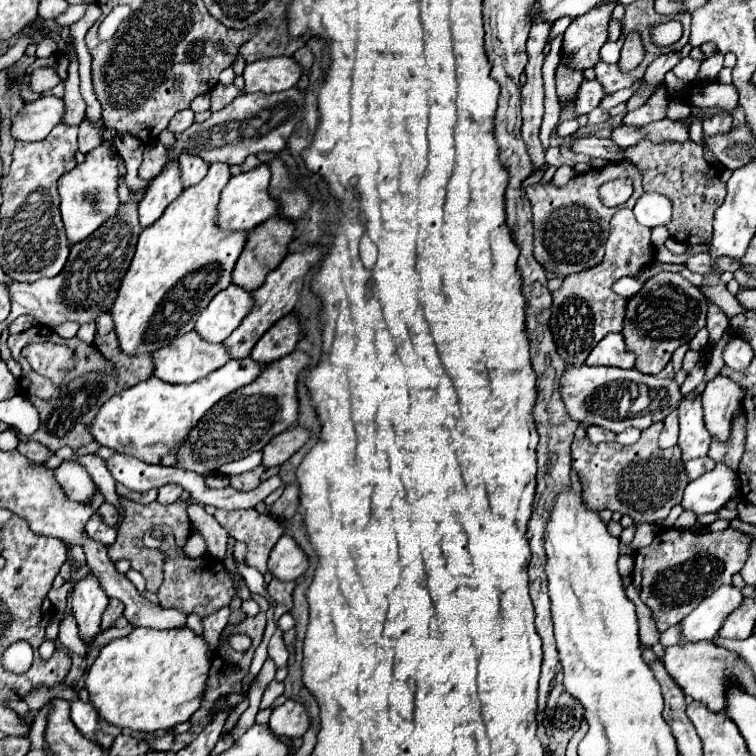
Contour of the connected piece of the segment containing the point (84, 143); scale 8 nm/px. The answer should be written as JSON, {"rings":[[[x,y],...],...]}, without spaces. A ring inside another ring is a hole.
{"rings":[[[88,118],[80,124],[80,134],[78,134],[78,150],[82,154],[88,154],[92,148],[96,148],[102,138],[100,138],[100,132],[104,130],[104,122],[90,122]]]}

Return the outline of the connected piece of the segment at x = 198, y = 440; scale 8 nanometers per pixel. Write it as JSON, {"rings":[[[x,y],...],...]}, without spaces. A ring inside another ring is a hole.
{"rings":[[[294,350],[292,354],[268,364],[252,384],[220,400],[216,408],[212,408],[212,412],[208,412],[200,420],[200,424],[190,432],[188,440],[180,446],[176,466],[204,474],[218,468],[220,464],[246,458],[248,454],[264,448],[276,434],[288,430],[300,414],[296,380],[308,366],[308,362],[308,354]]]}

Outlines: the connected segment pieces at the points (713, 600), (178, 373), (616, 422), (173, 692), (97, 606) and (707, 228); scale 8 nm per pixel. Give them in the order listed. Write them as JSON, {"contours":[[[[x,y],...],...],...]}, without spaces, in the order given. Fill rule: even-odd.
{"contours":[[[[734,584],[720,586],[712,596],[704,598],[692,614],[688,614],[682,620],[680,644],[712,640],[722,628],[724,620],[736,610],[736,606],[740,606],[742,600],[744,600],[744,594]]],[[[188,332],[180,338],[176,338],[170,346],[164,346],[160,350],[154,352],[154,376],[158,376],[160,380],[172,382],[172,384],[190,384],[194,380],[200,380],[204,376],[208,376],[210,372],[222,368],[232,356],[228,356],[228,348],[224,348],[224,344],[208,344],[204,340],[200,340],[198,332]]],[[[586,364],[566,368],[564,376],[560,378],[560,396],[572,420],[584,424],[584,428],[596,424],[612,432],[624,432],[630,426],[646,430],[650,424],[664,420],[682,400],[676,380],[662,380],[642,374],[636,368],[590,368]]],[[[188,626],[174,630],[134,628],[128,636],[116,638],[100,650],[96,662],[88,670],[86,690],[98,714],[110,724],[130,730],[144,730],[144,732],[168,730],[174,724],[190,720],[190,716],[200,708],[204,686],[208,682],[210,664],[212,664],[212,652],[208,648],[206,638],[196,634]]],[[[88,572],[82,580],[76,582],[72,590],[72,610],[80,628],[80,638],[90,640],[100,632],[100,618],[108,606],[108,596],[98,582],[98,578]]],[[[642,140],[626,150],[626,162],[634,164],[642,172],[646,192],[658,192],[672,200],[674,216],[668,222],[668,228],[678,242],[689,246],[708,244],[712,240],[712,220],[716,208],[724,202],[726,184],[720,182],[720,172],[702,158],[702,148],[698,144],[692,140],[664,140],[664,144]]]]}

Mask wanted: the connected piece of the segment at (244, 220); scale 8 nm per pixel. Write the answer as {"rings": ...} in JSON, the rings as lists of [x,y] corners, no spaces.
{"rings":[[[260,164],[260,168],[254,168],[252,172],[242,172],[234,176],[228,182],[228,186],[222,190],[220,208],[218,208],[220,226],[226,230],[252,230],[264,220],[276,216],[276,212],[280,212],[280,204],[276,204],[276,200],[268,196],[268,180],[270,180],[270,172],[268,168],[264,168],[264,164]]]}

